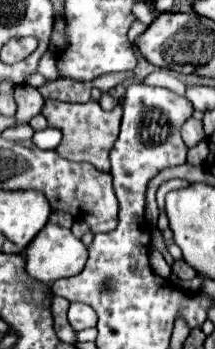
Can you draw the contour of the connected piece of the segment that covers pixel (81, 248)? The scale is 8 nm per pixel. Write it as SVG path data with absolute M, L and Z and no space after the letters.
M49 222L43 228L43 232L39 232L39 236L35 236L31 246L27 246L25 254L27 254L27 272L29 272L29 276L39 280L39 282L45 282L45 284L53 284L59 278L79 274L85 268L85 262L87 262L85 244L79 238L75 238L69 228L63 228L63 226L53 224L53 222Z

